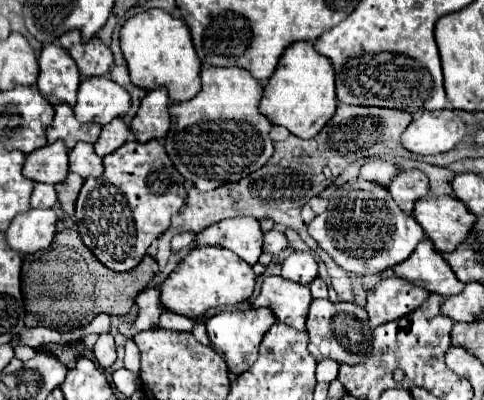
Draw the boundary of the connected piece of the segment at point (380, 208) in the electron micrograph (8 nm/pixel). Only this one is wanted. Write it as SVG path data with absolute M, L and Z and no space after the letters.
M358 180L350 186L340 186L330 196L326 212L308 224L308 234L326 250L336 264L354 274L382 274L384 270L404 262L416 246L426 240L424 228L392 200L390 192L374 182Z

